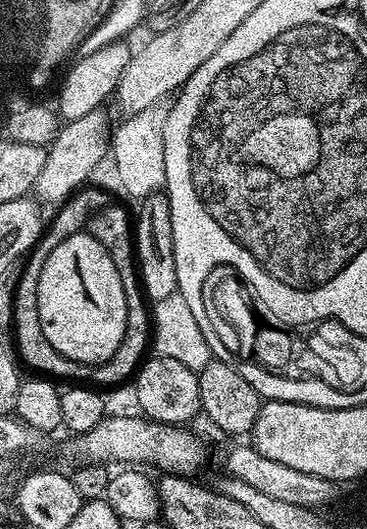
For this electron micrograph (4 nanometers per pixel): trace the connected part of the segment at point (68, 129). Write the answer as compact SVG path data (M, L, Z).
M99 110L92 111L84 117L79 117L77 120L65 122L57 130L55 139L52 140L50 146L47 148L44 164L42 165L42 173L38 173L38 177L36 178L34 195L41 204L52 203L51 205L59 205L63 203L72 192L79 191L81 187L85 186L91 180L88 178L91 177L92 170L103 159L105 162L106 156L110 151L110 131L109 128L106 129L100 124L100 114Z

